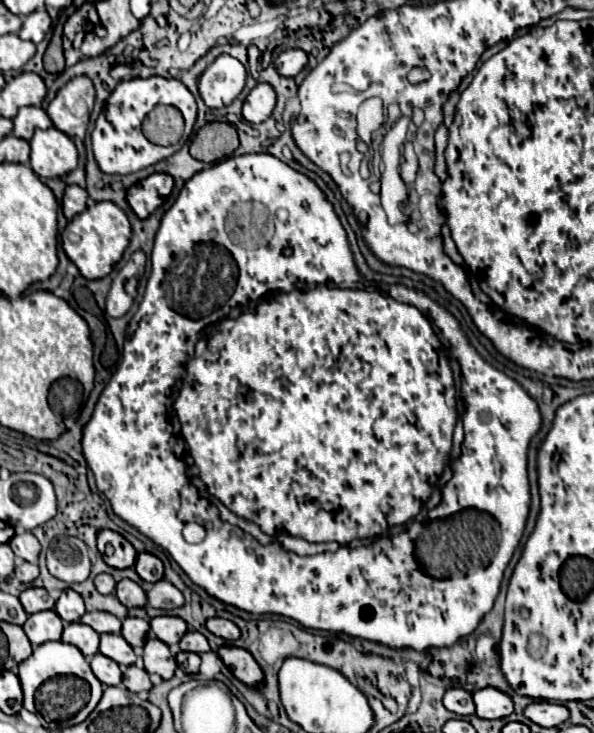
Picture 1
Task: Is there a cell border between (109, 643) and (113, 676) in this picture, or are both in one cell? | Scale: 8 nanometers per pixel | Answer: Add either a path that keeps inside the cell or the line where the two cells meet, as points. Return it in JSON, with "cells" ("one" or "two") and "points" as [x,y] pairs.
{"cells":"two","points":[[99,652],[102,653],[102,655],[106,655],[106,657],[110,657],[110,659],[116,661],[116,663],[118,663],[118,665],[122,669]]}

